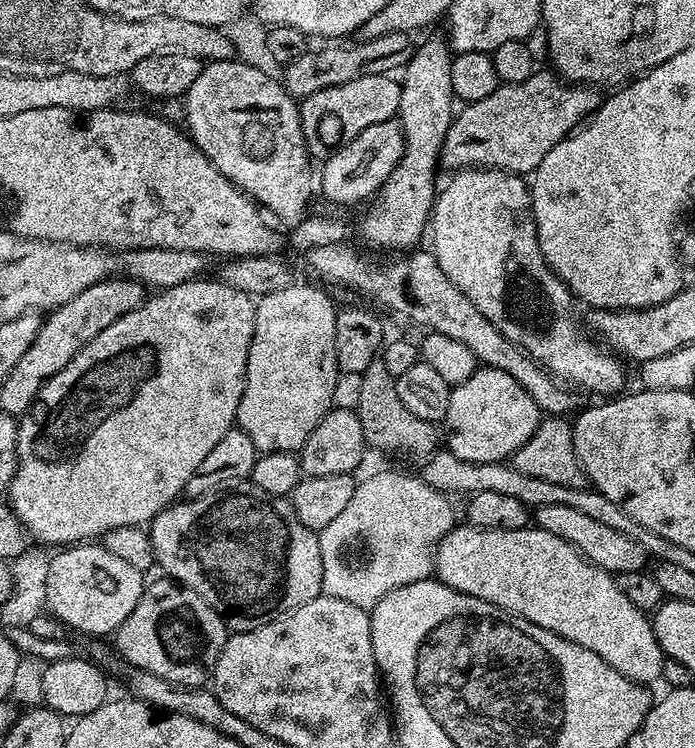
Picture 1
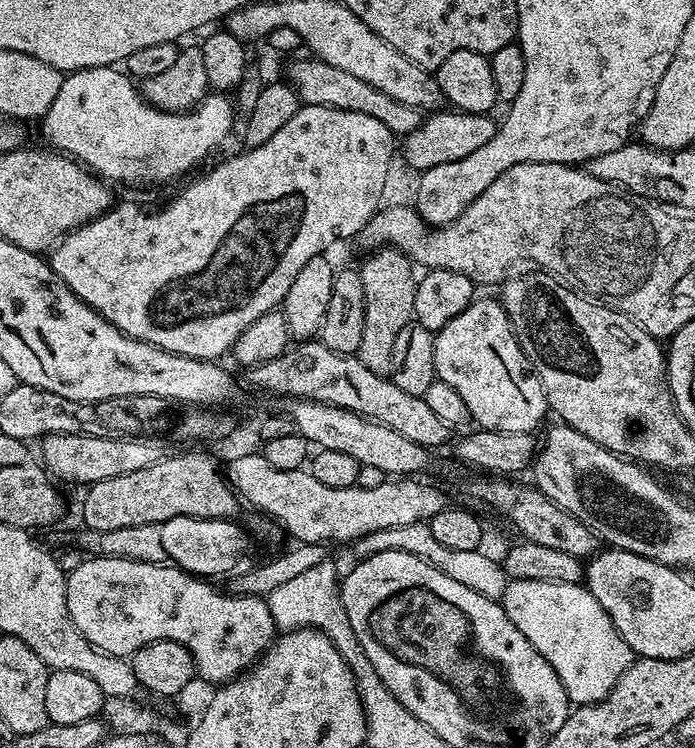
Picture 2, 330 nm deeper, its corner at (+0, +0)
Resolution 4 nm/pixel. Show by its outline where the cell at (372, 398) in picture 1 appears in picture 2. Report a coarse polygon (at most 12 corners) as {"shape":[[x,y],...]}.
{"shape":[[399,252],[359,269],[366,322],[356,356],[391,377],[394,341],[413,323],[414,268]]}

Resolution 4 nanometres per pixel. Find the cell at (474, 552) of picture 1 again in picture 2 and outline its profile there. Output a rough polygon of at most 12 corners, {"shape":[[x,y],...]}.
{"shape":[[509,579],[504,612],[573,705],[630,649],[583,583]]}

